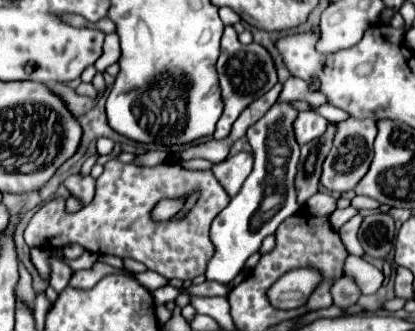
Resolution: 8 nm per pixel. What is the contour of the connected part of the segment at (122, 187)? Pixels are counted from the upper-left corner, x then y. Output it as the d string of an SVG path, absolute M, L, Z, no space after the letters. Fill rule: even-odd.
M108 160L102 176L96 180L96 194L88 206L76 214L68 214L64 210L62 198L52 198L28 222L24 240L30 248L42 250L58 250L66 244L80 244L84 250L94 254L134 258L168 280L194 280L196 274L204 274L204 268L208 266L208 260L214 252L208 232L218 210L210 208L210 202L214 204L218 200L228 204L230 196L210 170L192 172L170 162L158 164L154 168L140 168L134 164ZM194 190L200 190L200 198L196 208L192 208L186 218L168 220L164 224L150 220L150 210L158 200L190 196Z

